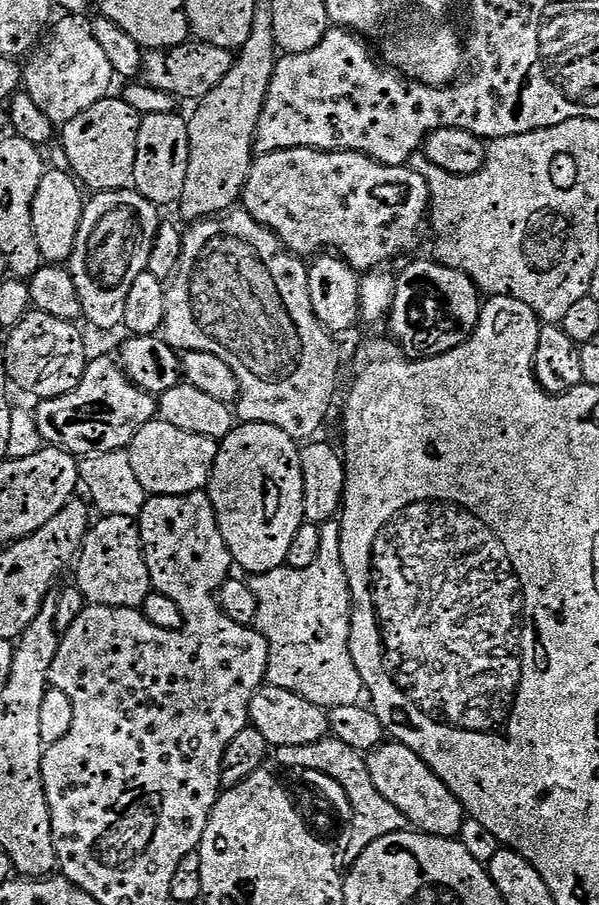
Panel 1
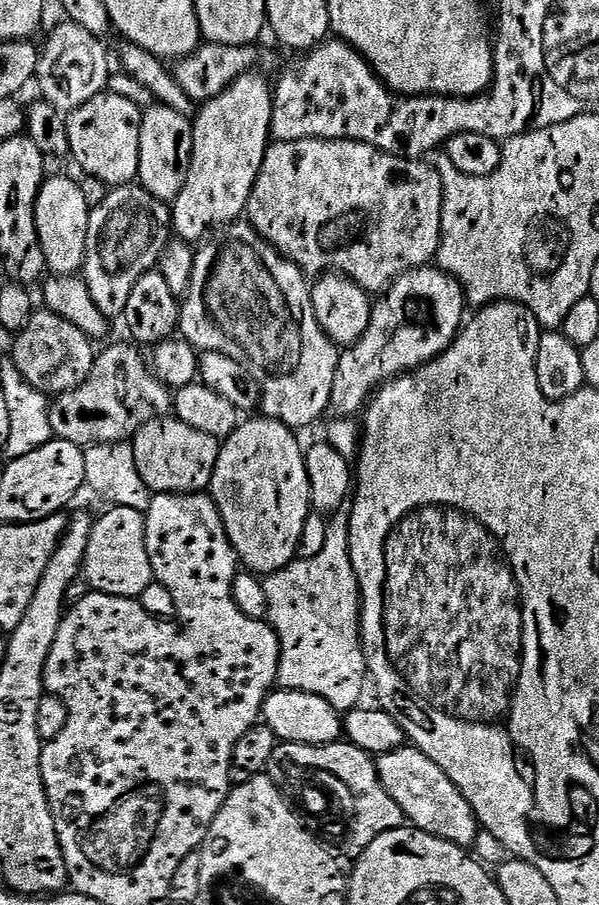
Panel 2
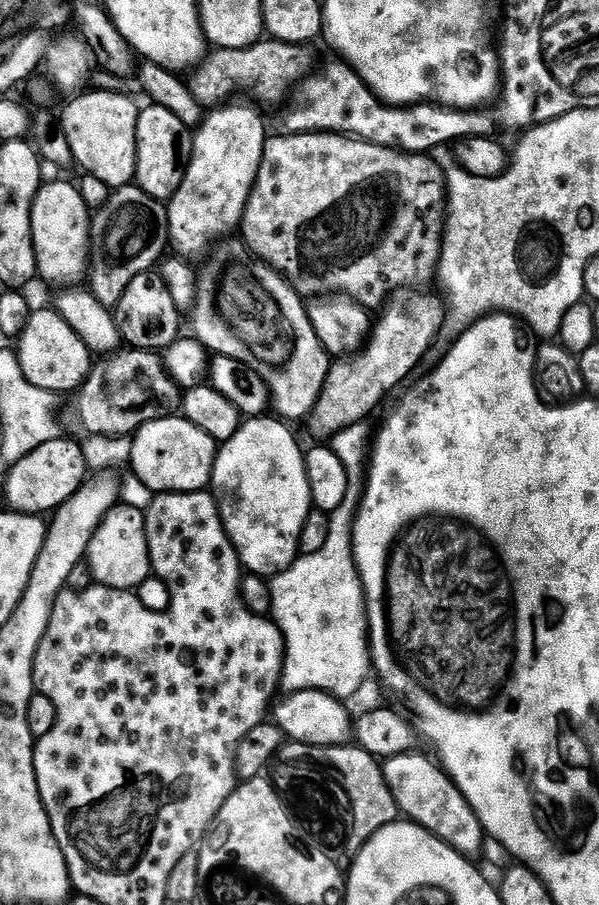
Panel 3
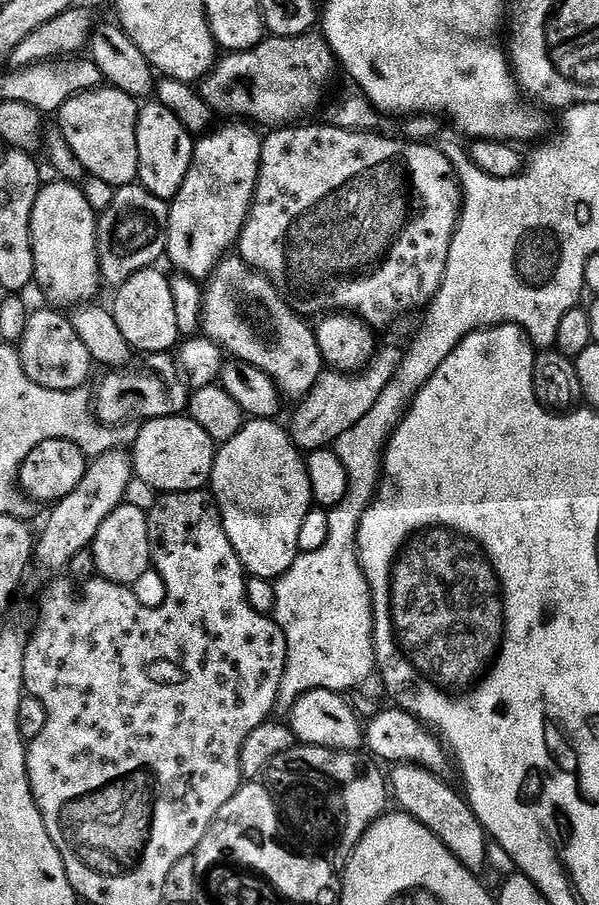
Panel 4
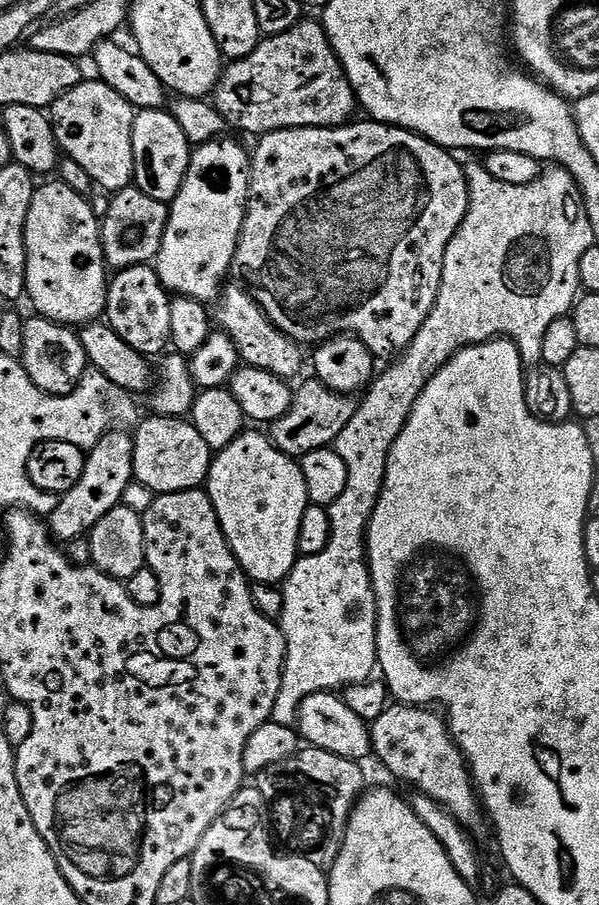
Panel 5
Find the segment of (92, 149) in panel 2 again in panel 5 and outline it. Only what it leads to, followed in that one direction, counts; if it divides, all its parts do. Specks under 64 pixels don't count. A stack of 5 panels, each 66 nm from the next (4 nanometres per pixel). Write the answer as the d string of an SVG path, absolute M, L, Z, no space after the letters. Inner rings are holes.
M85 79L66 94L59 96L50 109L52 125L56 127L56 141L67 159L78 162L90 174L97 189L105 188L115 194L133 187L136 179L134 162L134 122L137 109L122 94L99 79Z

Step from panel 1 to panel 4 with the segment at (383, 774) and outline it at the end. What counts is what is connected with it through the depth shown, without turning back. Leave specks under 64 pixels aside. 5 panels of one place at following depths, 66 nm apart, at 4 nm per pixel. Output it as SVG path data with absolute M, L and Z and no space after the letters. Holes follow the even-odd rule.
M397 765L393 770L393 774L389 775L390 790L393 799L396 800L397 804L403 811L408 813L412 819L416 819L420 824L426 826L431 833L442 841L442 843L447 846L449 850L454 854L456 858L471 873L481 875L482 870L487 869L487 850L488 850L488 836L484 828L480 824L480 820L477 819L475 814L472 812L471 805L465 800L465 797L460 793L460 795L454 792L448 785L444 784L440 779L439 775L433 772L428 772L420 765Z

